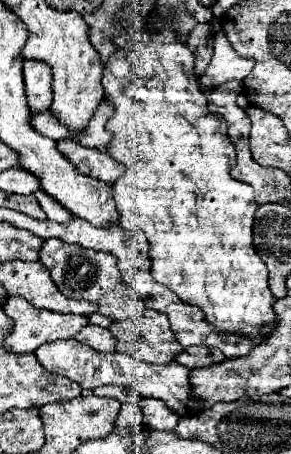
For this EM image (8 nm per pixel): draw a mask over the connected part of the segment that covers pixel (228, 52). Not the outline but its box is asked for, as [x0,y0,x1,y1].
[201,31,255,89]

